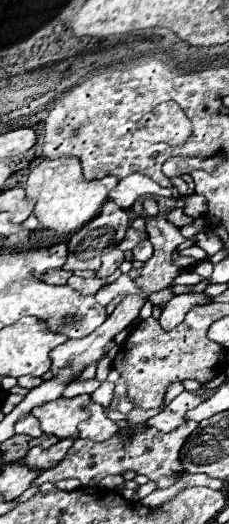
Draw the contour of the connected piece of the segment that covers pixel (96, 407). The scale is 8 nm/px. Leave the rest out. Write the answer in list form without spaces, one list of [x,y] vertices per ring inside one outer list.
[[[90,400],[90,406],[86,406],[86,410],[90,412],[90,418],[86,422],[82,422],[82,426],[78,426],[78,438],[104,442],[112,434],[118,432],[118,426],[108,416],[104,416],[104,410],[100,404]]]

